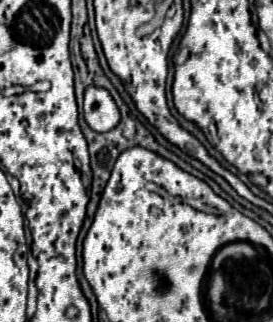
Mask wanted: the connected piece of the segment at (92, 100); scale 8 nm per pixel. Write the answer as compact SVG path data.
M87 88L85 90L85 122L91 126L103 126L101 130L111 130L119 122L119 108L111 94L103 88Z

